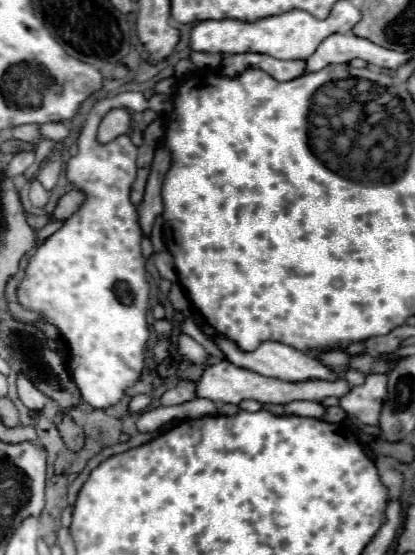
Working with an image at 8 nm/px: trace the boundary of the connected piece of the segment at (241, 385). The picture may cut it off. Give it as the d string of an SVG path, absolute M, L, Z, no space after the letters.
M192 316L186 318L181 330L200 343L209 354L215 354L219 358L219 362L207 366L203 376L197 380L195 390L197 398L209 398L213 402L229 402L229 404L239 404L245 398L257 400L261 404L289 404L293 400L323 400L327 396L341 398L349 390L349 384L343 378L335 382L275 382L275 378L263 378L261 374L251 374L251 370L239 370L225 358L218 346L204 335Z

